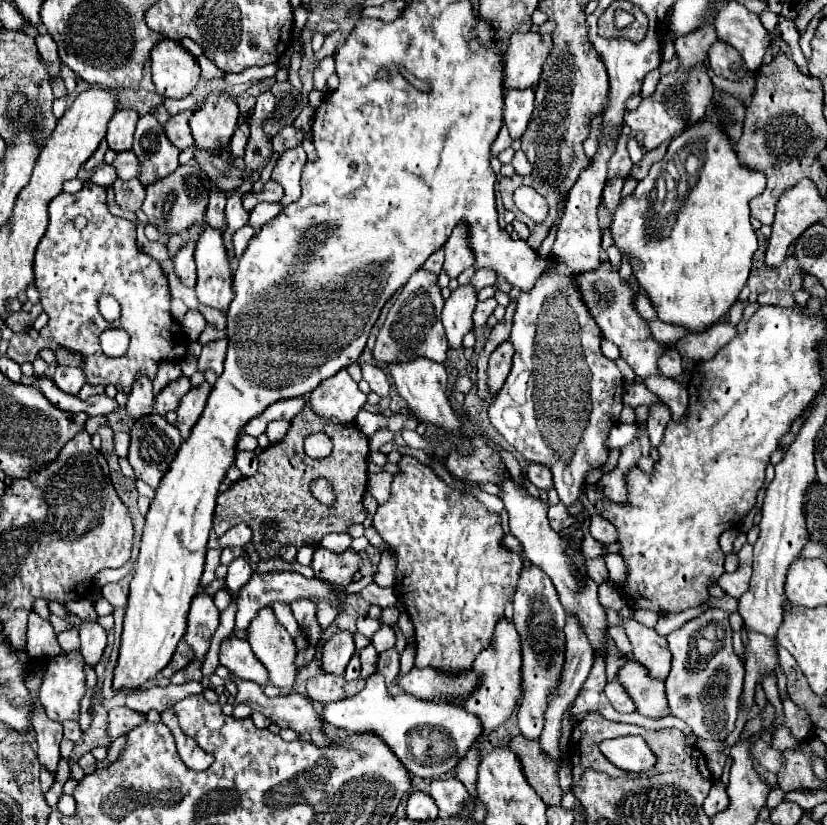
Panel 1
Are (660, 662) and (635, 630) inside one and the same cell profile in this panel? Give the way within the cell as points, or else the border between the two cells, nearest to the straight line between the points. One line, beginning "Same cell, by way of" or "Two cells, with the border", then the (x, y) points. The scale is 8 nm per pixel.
Same cell, by way of (648, 647)

